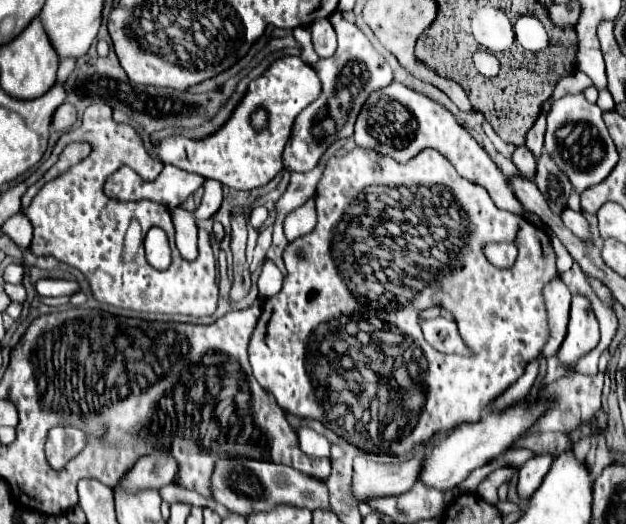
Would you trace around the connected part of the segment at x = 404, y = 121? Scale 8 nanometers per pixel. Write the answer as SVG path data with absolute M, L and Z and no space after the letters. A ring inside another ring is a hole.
M392 81L388 87L370 93L368 101L362 105L358 113L358 119L354 125L354 141L356 145L374 149L380 155L390 155L400 163L408 161L422 149L432 147L440 151L444 157L448 157L448 161L452 161L452 165L458 169L458 173L464 179L486 187L498 209L524 217L524 209L520 201L516 199L508 179L494 165L490 155L476 143L476 139L454 119L454 115L446 107L404 87L398 81Z

